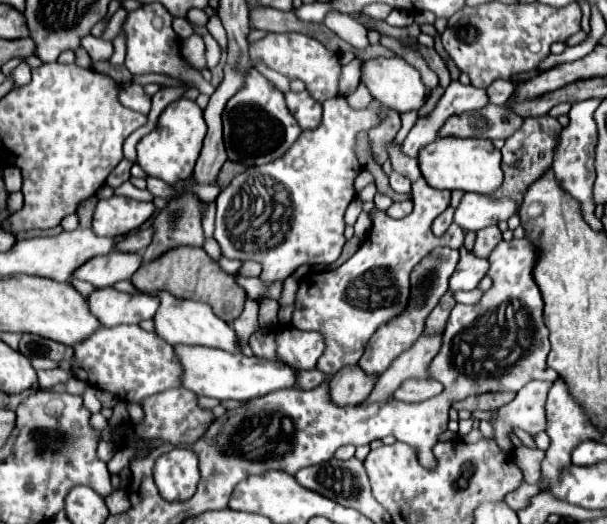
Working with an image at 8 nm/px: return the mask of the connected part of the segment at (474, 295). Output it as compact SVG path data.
M479 289L459 291L459 295L455 295L455 301L457 301L457 303L465 303L465 305L475 305L475 303L479 303L481 295L483 295L483 293L481 293Z

